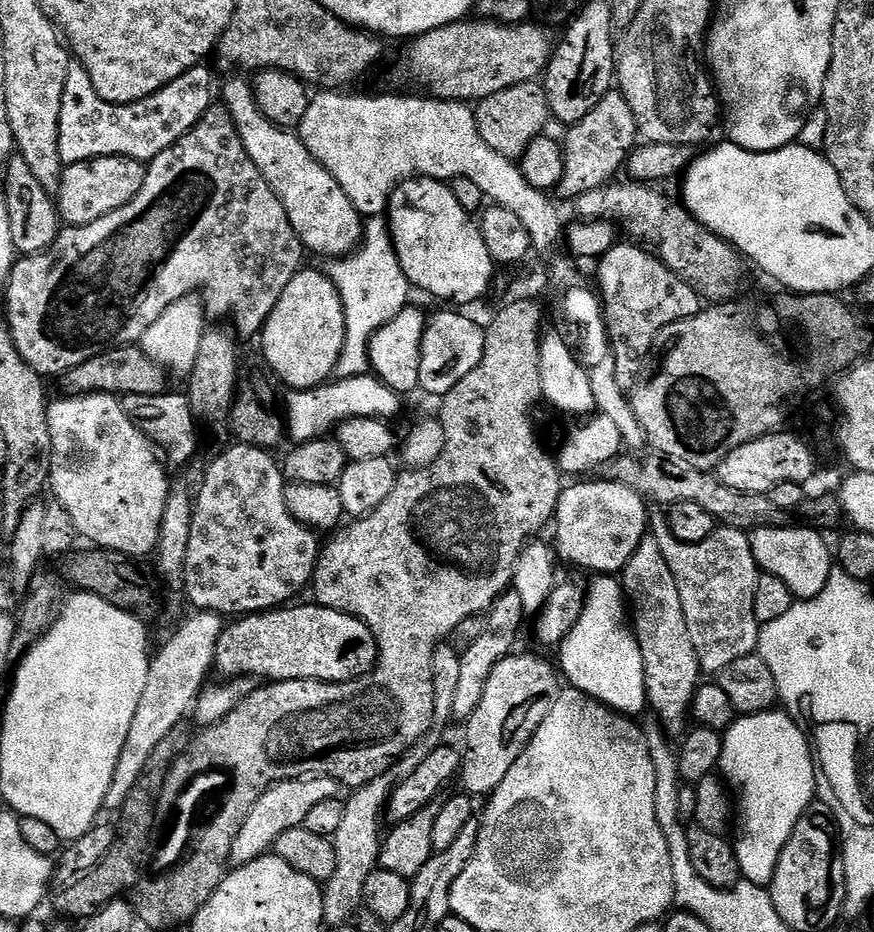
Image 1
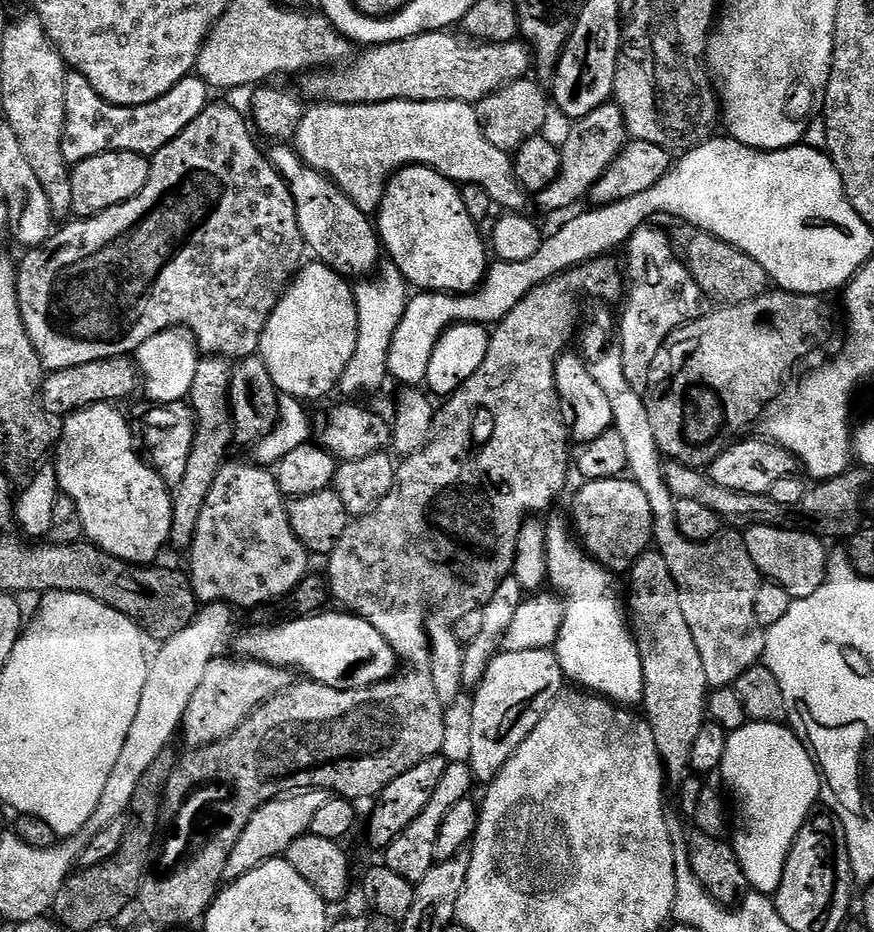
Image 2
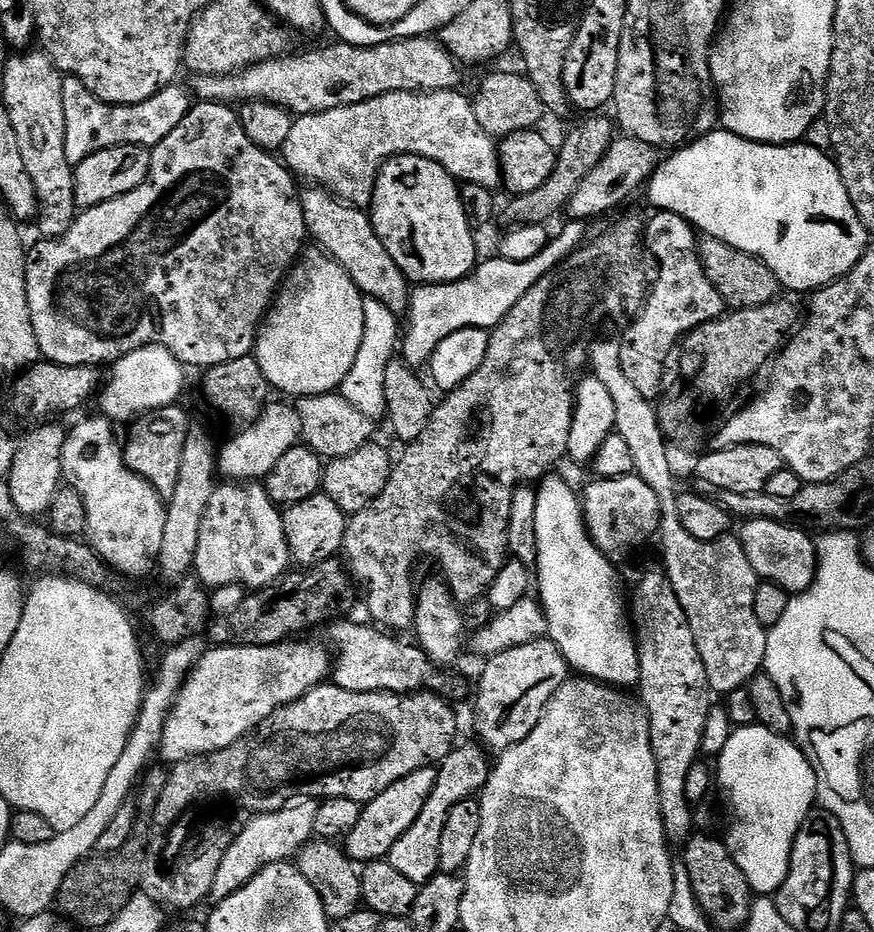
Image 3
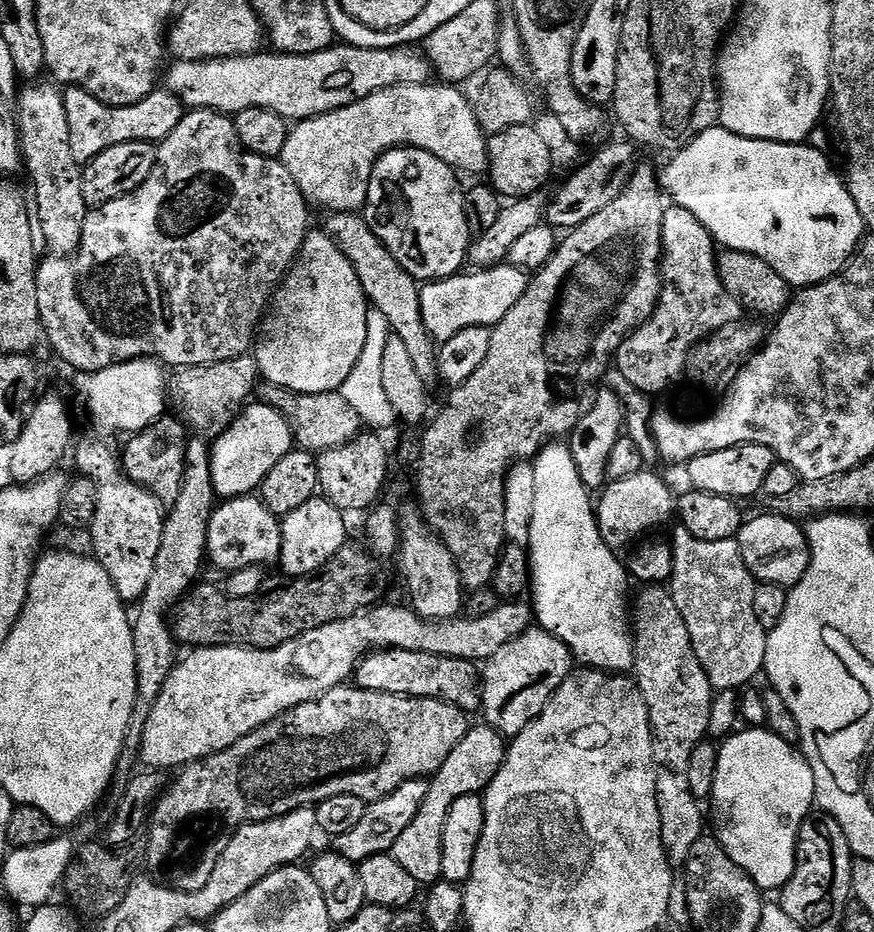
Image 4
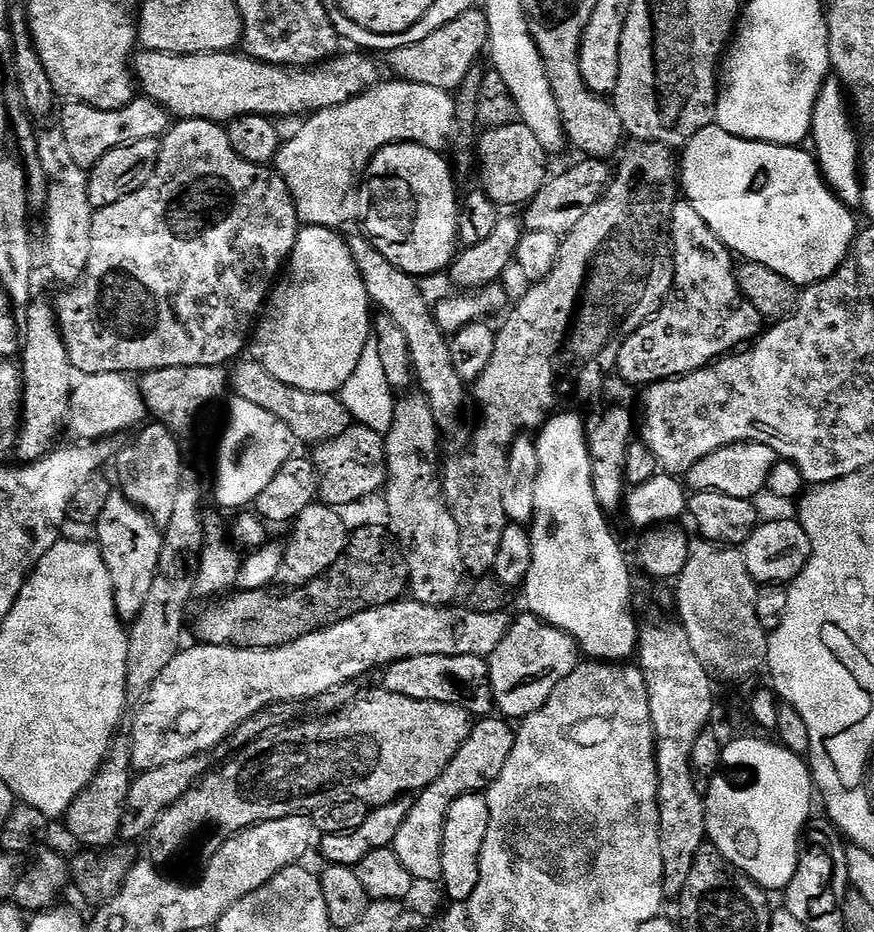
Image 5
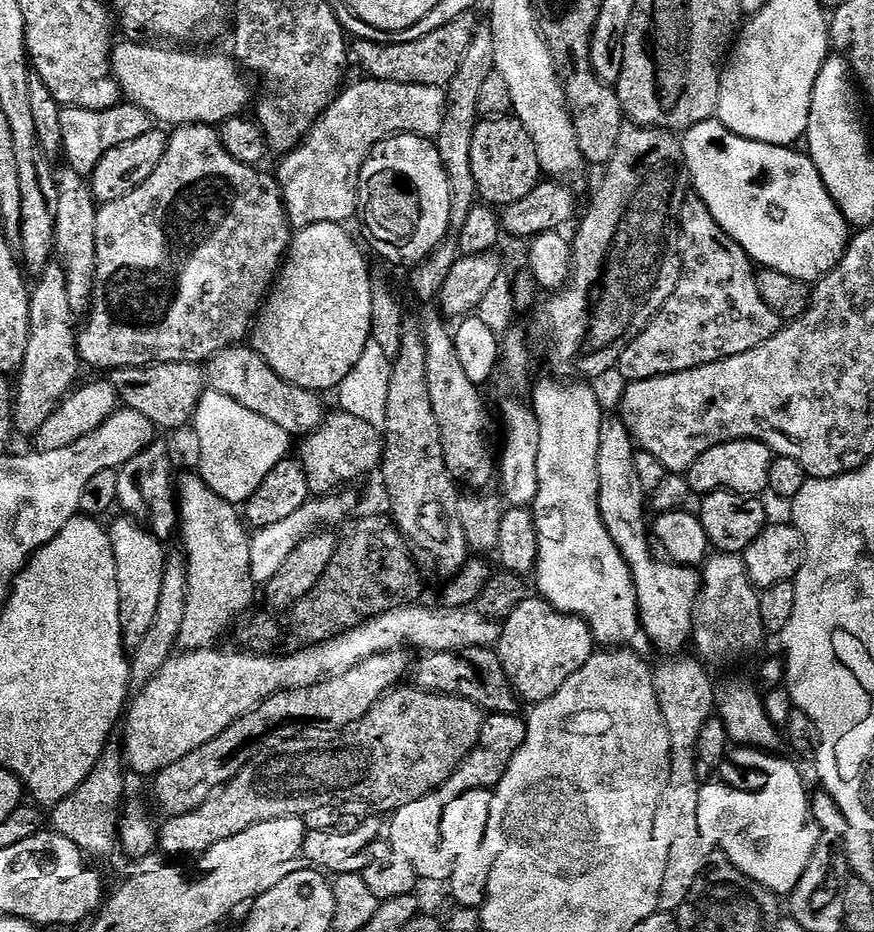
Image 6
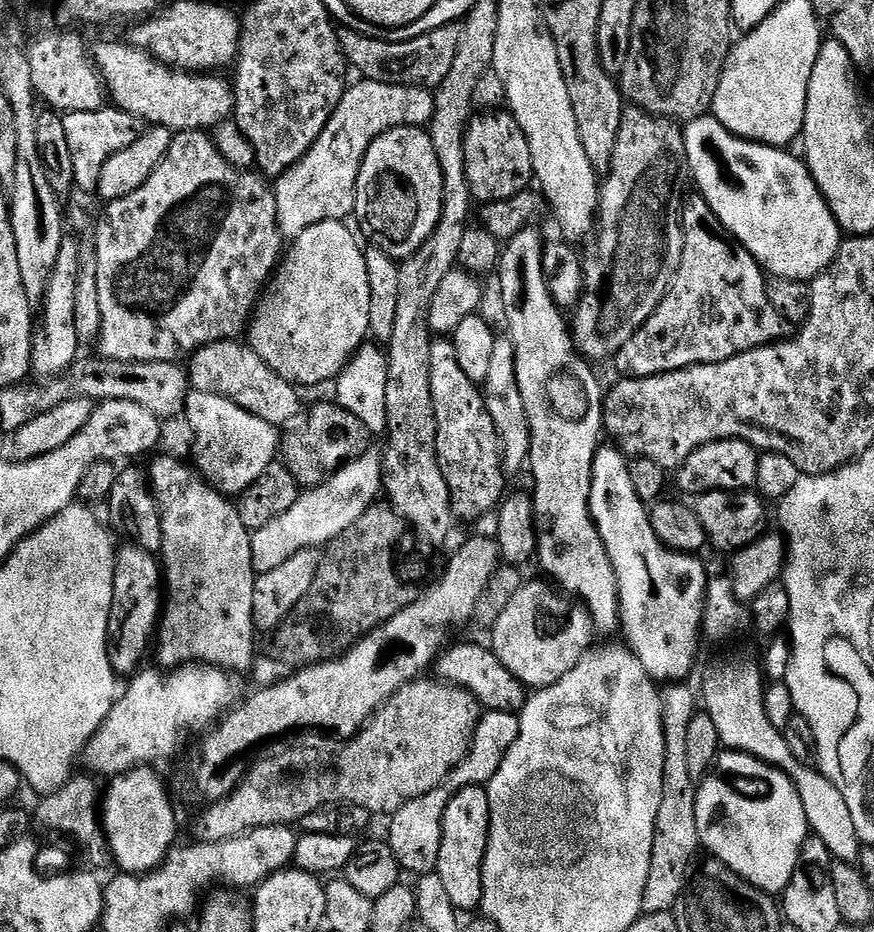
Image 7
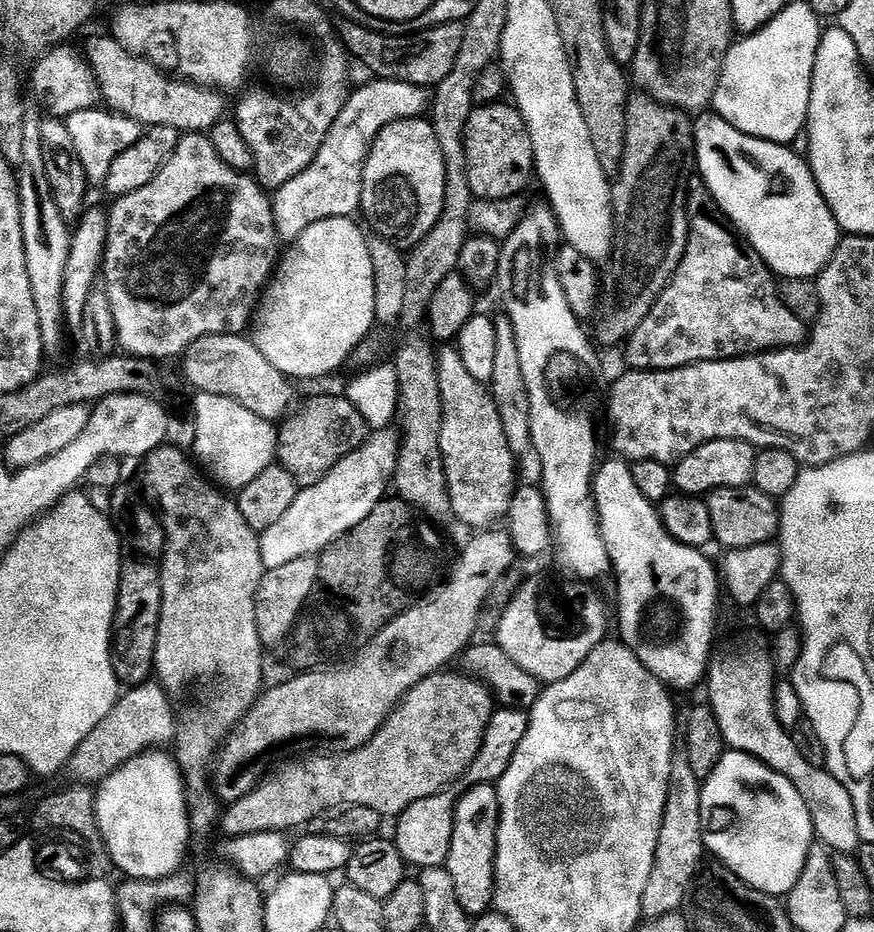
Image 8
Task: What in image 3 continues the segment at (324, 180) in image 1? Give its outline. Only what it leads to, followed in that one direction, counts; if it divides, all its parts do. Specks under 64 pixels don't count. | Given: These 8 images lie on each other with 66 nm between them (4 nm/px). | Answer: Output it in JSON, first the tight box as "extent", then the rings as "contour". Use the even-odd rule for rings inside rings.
{"extent":[300,186,410,313],"contour":[[[319,186],[305,187],[300,193],[300,205],[306,218],[309,237],[313,241],[316,239],[320,243],[317,245],[329,256],[333,256],[338,266],[346,270],[346,274],[350,274],[354,286],[358,286],[358,290],[367,299],[382,302],[382,306],[386,306],[391,312],[407,313],[410,281],[398,266],[398,262],[390,258],[386,246],[382,246],[382,238],[378,238],[374,230],[371,215],[365,209],[345,204],[343,200]]]}

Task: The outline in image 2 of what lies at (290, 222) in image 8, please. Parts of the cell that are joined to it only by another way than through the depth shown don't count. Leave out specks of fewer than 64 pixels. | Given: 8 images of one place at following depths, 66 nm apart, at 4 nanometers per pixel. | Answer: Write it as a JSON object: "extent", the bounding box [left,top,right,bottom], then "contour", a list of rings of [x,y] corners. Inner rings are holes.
{"extent":[296,100,526,214],"contour":[[[391,100],[381,104],[317,103],[305,111],[296,131],[296,153],[332,181],[369,214],[380,211],[389,178],[410,164],[426,164],[457,185],[477,184],[490,194],[493,205],[520,210],[526,193],[516,180],[513,157],[486,142],[475,107],[461,100],[414,102]]]}

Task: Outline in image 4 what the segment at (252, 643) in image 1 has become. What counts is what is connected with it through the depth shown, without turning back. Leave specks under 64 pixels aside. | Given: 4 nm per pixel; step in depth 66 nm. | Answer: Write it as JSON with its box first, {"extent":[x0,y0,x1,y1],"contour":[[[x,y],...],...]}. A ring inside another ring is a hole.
{"extent":[354,648,484,714],"contour":[[[385,648],[369,652],[356,667],[354,684],[367,692],[385,692],[423,700],[443,700],[453,708],[462,709],[465,714],[479,713],[484,698],[482,672],[473,661],[422,654],[418,650]]]}

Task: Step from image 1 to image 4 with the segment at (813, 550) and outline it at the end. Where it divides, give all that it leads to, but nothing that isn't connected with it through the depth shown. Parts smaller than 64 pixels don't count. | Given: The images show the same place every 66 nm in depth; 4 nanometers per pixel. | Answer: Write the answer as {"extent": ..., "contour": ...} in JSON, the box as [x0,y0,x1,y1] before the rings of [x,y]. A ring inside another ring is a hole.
{"extent":[738,512,811,588],"contour":[[[766,512],[764,516],[747,519],[738,539],[743,561],[752,576],[761,583],[780,584],[791,588],[809,569],[811,545],[808,543],[807,533],[797,521]]]}

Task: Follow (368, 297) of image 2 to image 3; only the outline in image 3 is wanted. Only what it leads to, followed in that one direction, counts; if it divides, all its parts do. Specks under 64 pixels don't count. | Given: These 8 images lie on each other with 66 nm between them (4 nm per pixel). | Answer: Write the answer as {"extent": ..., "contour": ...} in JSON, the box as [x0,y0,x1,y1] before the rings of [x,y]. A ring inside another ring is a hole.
{"extent":[338,299,402,422],"contour":[[[365,299],[364,329],[362,330],[362,346],[358,346],[358,358],[354,358],[354,366],[350,366],[350,374],[341,382],[338,389],[357,410],[362,410],[374,422],[379,421],[388,411],[386,402],[386,366],[397,359],[398,345],[402,340],[402,324],[397,313],[391,312],[382,302]]]}

